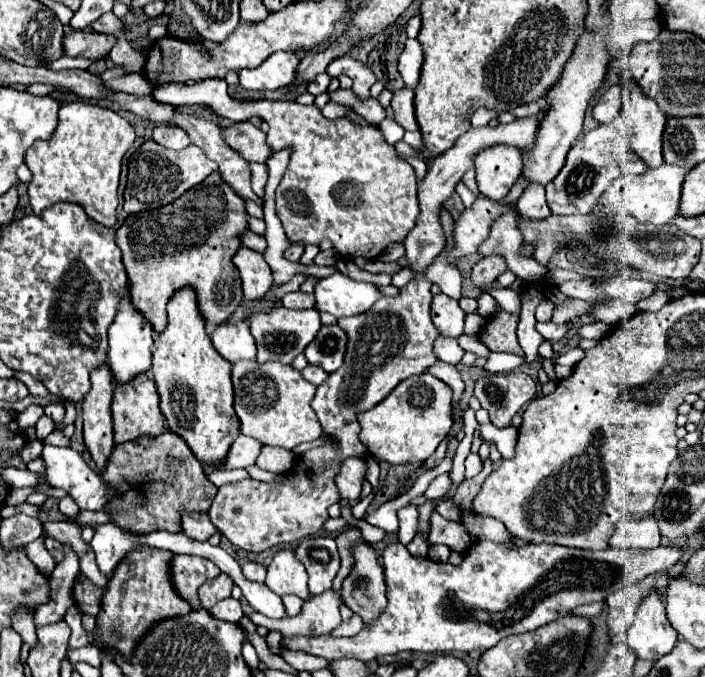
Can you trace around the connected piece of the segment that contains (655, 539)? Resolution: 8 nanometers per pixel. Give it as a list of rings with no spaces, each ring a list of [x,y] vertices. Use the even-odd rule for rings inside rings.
[[[653,514],[639,520],[621,520],[609,540],[611,548],[641,548],[649,550],[661,544],[661,532]]]

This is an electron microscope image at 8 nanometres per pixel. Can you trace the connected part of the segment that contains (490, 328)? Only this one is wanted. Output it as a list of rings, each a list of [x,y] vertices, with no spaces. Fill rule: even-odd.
[[[497,306],[495,314],[487,318],[479,332],[479,340],[491,350],[491,352],[509,352],[523,356],[523,350],[517,342],[515,330],[517,330],[519,316],[505,312],[501,306]]]

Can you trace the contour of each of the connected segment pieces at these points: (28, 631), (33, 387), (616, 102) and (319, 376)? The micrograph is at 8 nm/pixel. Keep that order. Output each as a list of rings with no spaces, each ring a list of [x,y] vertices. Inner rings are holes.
[[[17,608],[13,614],[11,614],[11,626],[13,630],[17,630],[23,638],[23,642],[27,642],[29,646],[35,646],[37,638],[35,638],[35,625],[34,625],[34,610],[21,610]]]
[[[17,372],[15,378],[21,380],[21,382],[29,388],[29,392],[31,392],[33,396],[45,396],[45,394],[47,394],[47,388],[43,386],[43,382],[39,382],[37,378],[33,378],[31,374],[27,374],[27,372]]]
[[[615,84],[615,86],[607,88],[607,90],[599,96],[597,104],[593,106],[593,118],[595,118],[597,122],[601,122],[601,124],[611,122],[611,120],[619,114],[619,110],[621,110],[621,106],[623,106],[623,98],[625,98],[625,90],[623,90],[621,84]]]
[[[311,364],[301,370],[301,376],[307,378],[307,382],[311,382],[313,386],[319,386],[321,382],[327,380],[327,372],[323,372],[323,370],[319,370],[319,366],[311,366]]]

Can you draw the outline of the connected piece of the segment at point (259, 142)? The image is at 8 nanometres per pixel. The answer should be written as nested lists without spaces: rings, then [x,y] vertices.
[[[237,122],[223,128],[223,138],[249,162],[267,162],[267,158],[273,154],[271,146],[265,142],[265,134],[251,122]]]

